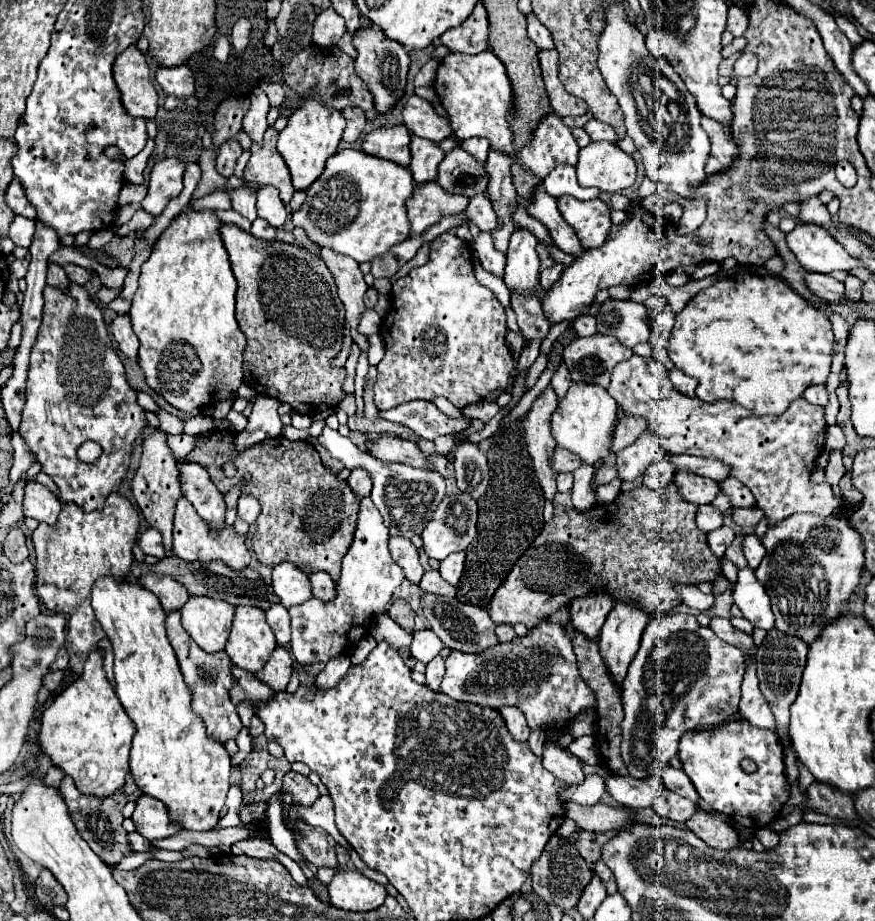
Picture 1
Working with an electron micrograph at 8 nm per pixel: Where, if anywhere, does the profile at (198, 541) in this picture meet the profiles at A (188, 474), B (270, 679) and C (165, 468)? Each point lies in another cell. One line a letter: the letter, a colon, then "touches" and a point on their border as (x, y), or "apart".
A: touches (198, 513)
B: apart
C: touches (173, 526)

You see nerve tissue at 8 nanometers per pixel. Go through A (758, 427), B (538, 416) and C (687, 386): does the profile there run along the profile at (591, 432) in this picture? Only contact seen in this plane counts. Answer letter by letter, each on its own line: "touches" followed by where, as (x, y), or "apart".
A: touches (614, 399)
B: touches (550, 425)
C: apart

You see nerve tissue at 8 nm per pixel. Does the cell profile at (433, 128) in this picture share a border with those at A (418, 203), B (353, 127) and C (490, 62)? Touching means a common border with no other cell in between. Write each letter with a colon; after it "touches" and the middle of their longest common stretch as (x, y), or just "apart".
A: apart
B: apart
C: touches (451, 127)

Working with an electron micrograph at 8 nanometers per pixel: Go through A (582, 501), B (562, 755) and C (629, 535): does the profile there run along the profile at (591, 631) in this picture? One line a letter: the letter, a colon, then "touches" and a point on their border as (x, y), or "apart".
A: apart
B: apart
C: touches (593, 593)

